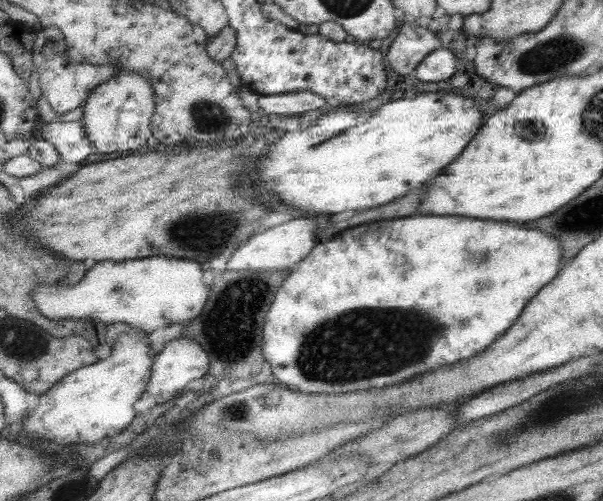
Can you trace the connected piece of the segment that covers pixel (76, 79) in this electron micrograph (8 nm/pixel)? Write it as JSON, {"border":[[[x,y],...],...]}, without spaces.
{"border":[[[52,26],[44,27],[42,32],[38,32],[33,48],[33,64],[39,70],[38,82],[41,92],[47,98],[53,112],[58,114],[58,116],[70,113],[71,110],[82,106],[92,89],[103,84],[112,73],[120,69],[114,62],[109,62],[109,64],[103,64],[102,66],[73,63],[66,60],[63,47],[60,29]]]}

